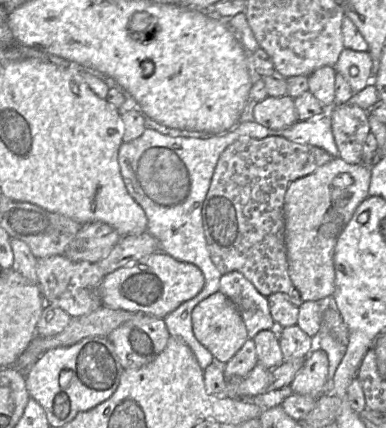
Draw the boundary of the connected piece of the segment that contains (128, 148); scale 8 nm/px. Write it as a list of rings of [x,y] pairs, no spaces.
[[[328,110],[307,121],[298,120],[291,127],[282,130],[269,129],[254,120],[237,123],[225,135],[206,135],[206,137],[171,137],[147,128],[137,139],[123,142],[118,152],[118,163],[126,189],[144,210],[148,220],[147,232],[158,240],[159,250],[179,261],[196,265],[204,275],[205,284],[201,292],[183,302],[164,318],[170,335],[190,347],[203,370],[214,362],[214,356],[195,337],[192,312],[197,304],[219,291],[222,274],[212,262],[207,248],[202,223],[202,206],[220,155],[241,136],[256,139],[281,136],[295,143],[322,148],[333,158],[339,156]]]

